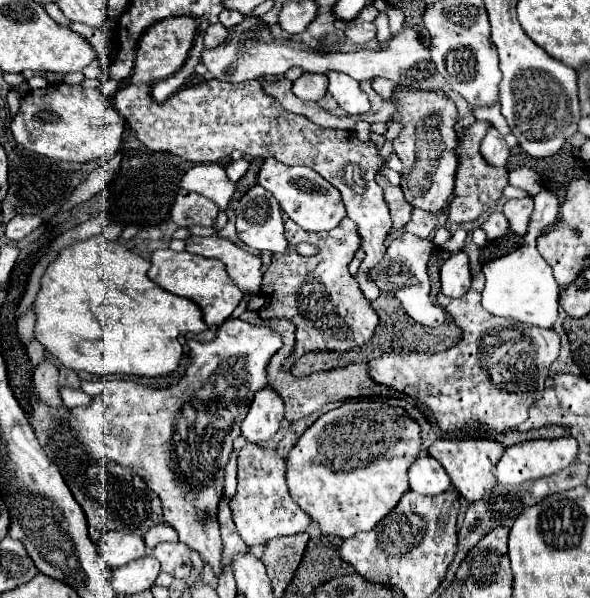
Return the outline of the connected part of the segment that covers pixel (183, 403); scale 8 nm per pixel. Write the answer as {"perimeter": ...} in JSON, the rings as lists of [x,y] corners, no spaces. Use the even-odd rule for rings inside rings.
{"perimeter":[[[229,319],[227,323],[219,325],[213,341],[189,341],[191,365],[187,367],[185,377],[169,389],[151,389],[135,385],[133,381],[113,379],[109,381],[111,387],[105,393],[93,397],[91,405],[71,409],[81,429],[95,441],[95,449],[101,455],[137,471],[137,475],[141,475],[143,481],[159,495],[165,521],[179,533],[181,543],[201,553],[203,561],[211,567],[215,577],[223,573],[223,539],[217,519],[205,523],[203,517],[207,511],[213,515],[217,511],[217,503],[223,497],[225,465],[233,451],[233,441],[239,437],[239,421],[243,421],[247,415],[253,395],[265,389],[265,367],[281,345],[281,335],[269,327],[249,325],[241,319]]]}

